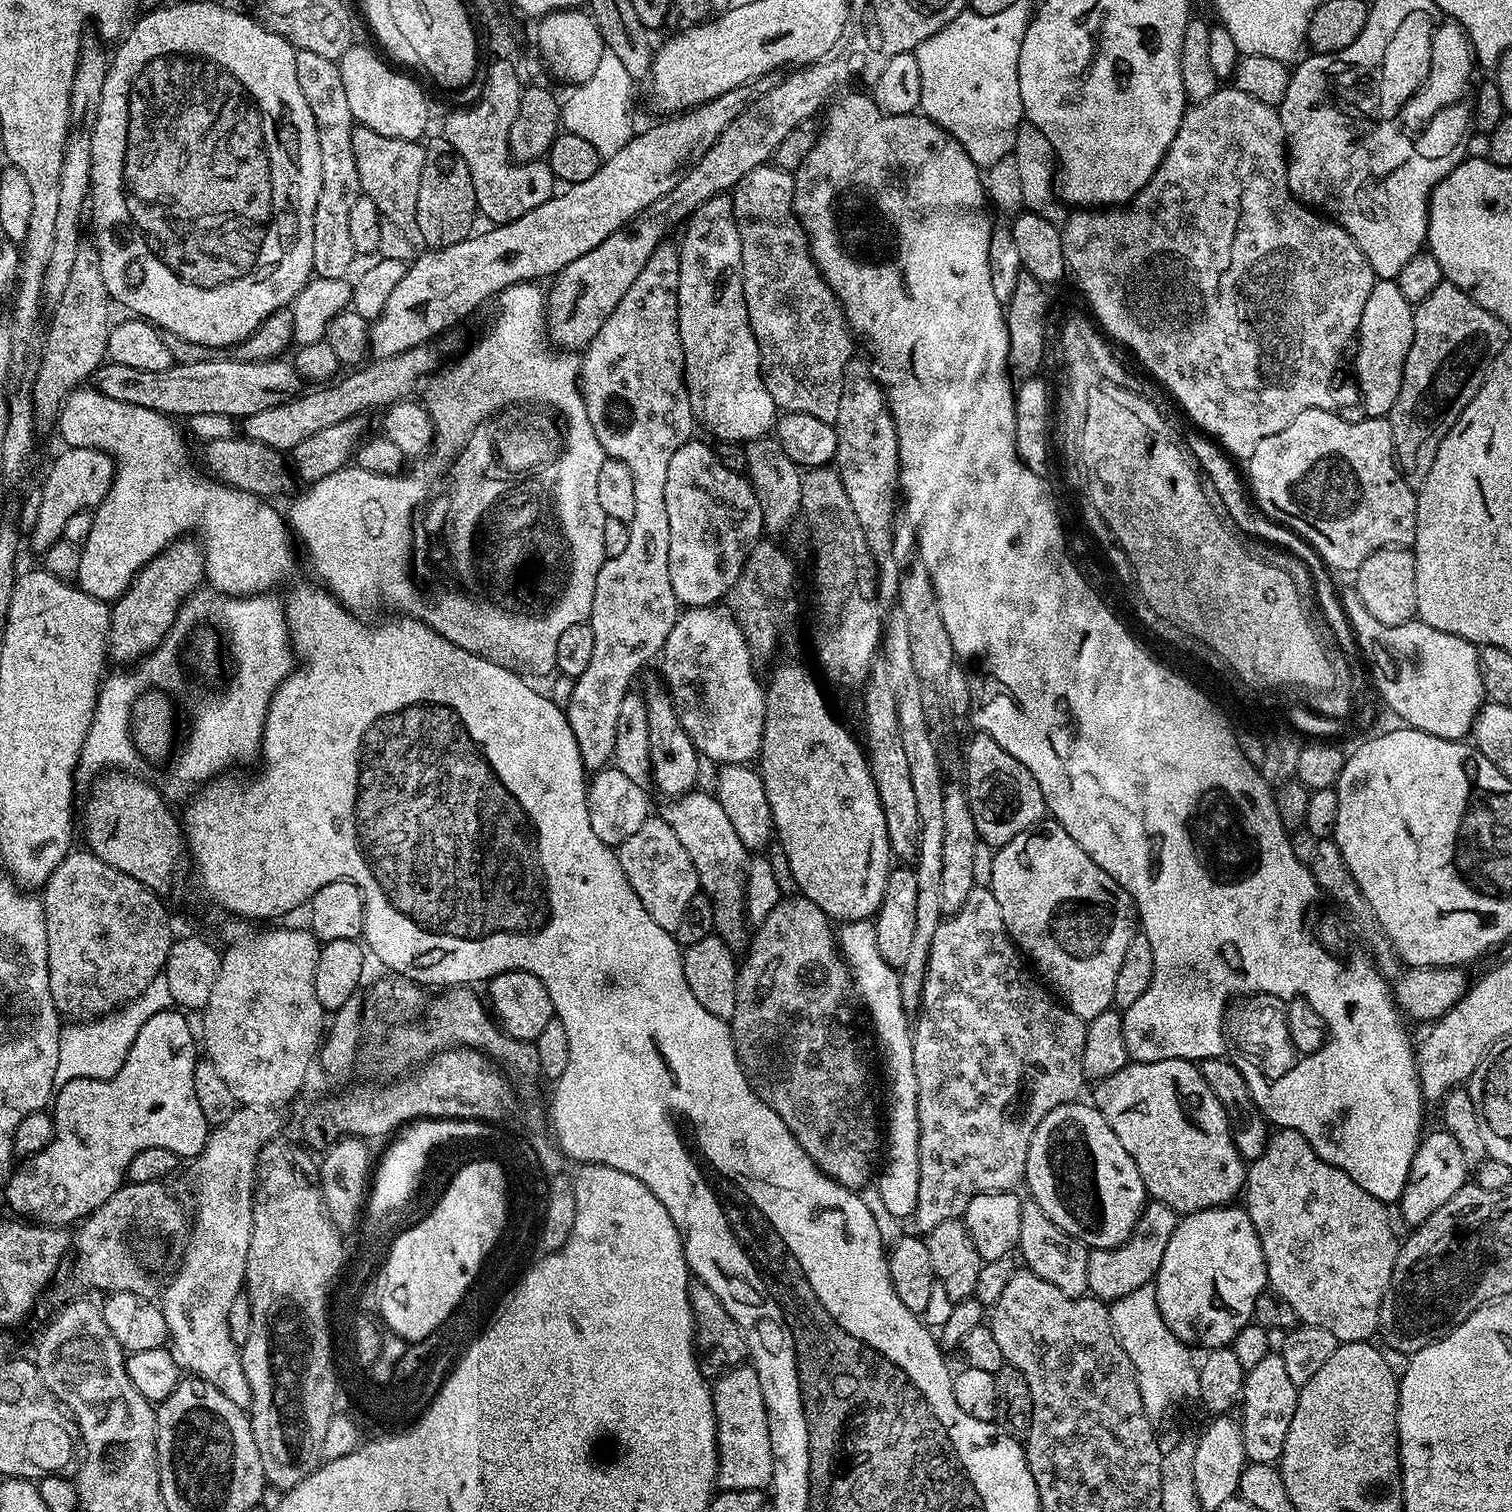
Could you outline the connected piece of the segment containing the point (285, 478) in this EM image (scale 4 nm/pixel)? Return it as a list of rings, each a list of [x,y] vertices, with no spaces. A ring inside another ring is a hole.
[[[233,434],[230,438],[207,441],[203,448],[204,464],[209,468],[205,469],[221,484],[241,488],[244,492],[249,492],[251,496],[261,498],[280,496],[283,492],[290,491],[292,484],[294,485],[294,476],[285,457],[268,444]]]

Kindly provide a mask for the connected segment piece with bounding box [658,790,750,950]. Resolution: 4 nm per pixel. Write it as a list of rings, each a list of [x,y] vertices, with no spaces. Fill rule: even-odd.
[[[693,790],[684,793],[682,796],[669,799],[665,803],[668,805],[661,812],[658,812],[658,816],[659,819],[666,822],[666,826],[670,826],[670,830],[674,830],[674,838],[678,838],[678,842],[682,842],[682,850],[686,850],[686,854],[690,854],[690,862],[696,871],[696,882],[699,891],[710,898],[710,906],[714,910],[715,935],[722,937],[729,948],[736,950],[739,949],[740,943],[742,943],[741,945],[745,943],[744,878],[750,852],[749,849],[742,846],[742,838],[738,838],[738,834],[734,834],[734,826],[731,825],[730,818],[726,818],[726,812],[722,810],[722,806],[716,801],[715,795],[711,791],[700,791]]]

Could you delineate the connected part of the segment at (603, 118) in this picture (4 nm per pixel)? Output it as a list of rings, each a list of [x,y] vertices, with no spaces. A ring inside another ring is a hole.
[[[605,50],[594,74],[590,74],[590,80],[575,85],[571,89],[568,101],[562,104],[562,124],[567,131],[582,138],[597,148],[601,157],[613,156],[626,142],[632,139],[634,127],[632,128],[632,88],[634,82],[622,62],[615,54]]]

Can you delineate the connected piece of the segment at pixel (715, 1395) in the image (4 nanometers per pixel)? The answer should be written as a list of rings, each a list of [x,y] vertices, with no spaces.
[[[750,1366],[729,1368],[711,1385],[718,1446],[717,1485],[723,1490],[764,1490],[772,1483],[774,1458],[762,1382]]]

